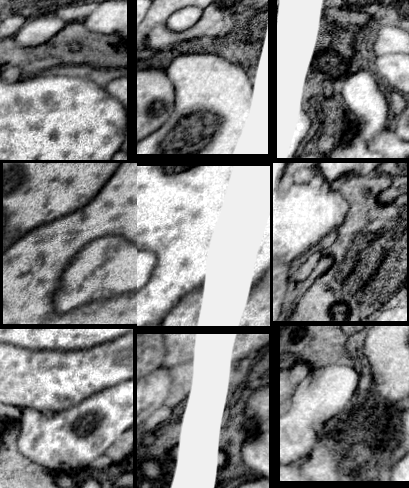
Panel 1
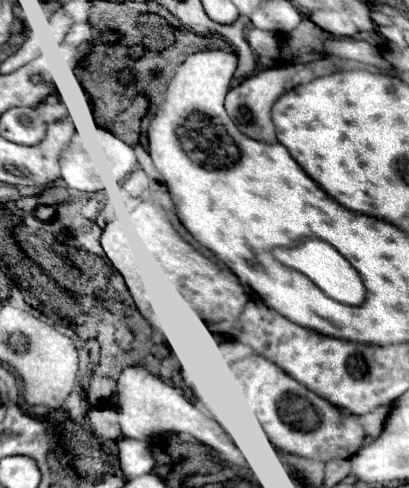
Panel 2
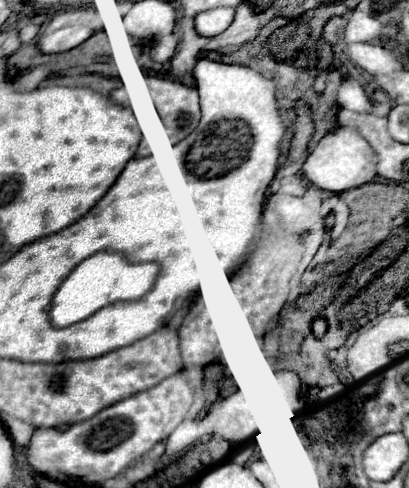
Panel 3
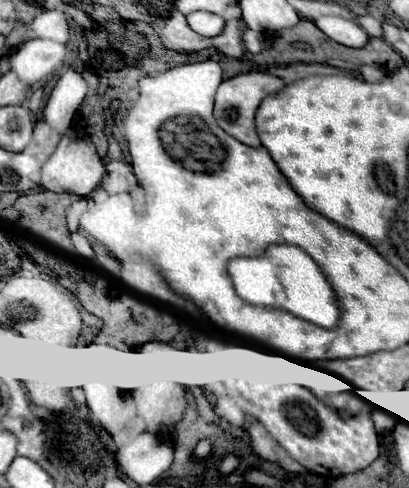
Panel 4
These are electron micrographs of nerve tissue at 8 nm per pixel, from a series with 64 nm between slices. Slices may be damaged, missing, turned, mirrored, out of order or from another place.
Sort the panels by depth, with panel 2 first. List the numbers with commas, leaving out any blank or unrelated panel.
2, 3, 4, 1

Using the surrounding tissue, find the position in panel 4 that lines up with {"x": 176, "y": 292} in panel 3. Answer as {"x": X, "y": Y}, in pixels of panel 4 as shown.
{"x": 214, "y": 294}

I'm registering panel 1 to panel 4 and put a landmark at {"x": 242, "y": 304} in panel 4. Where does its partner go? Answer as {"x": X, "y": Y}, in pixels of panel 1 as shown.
{"x": 138, "y": 290}

